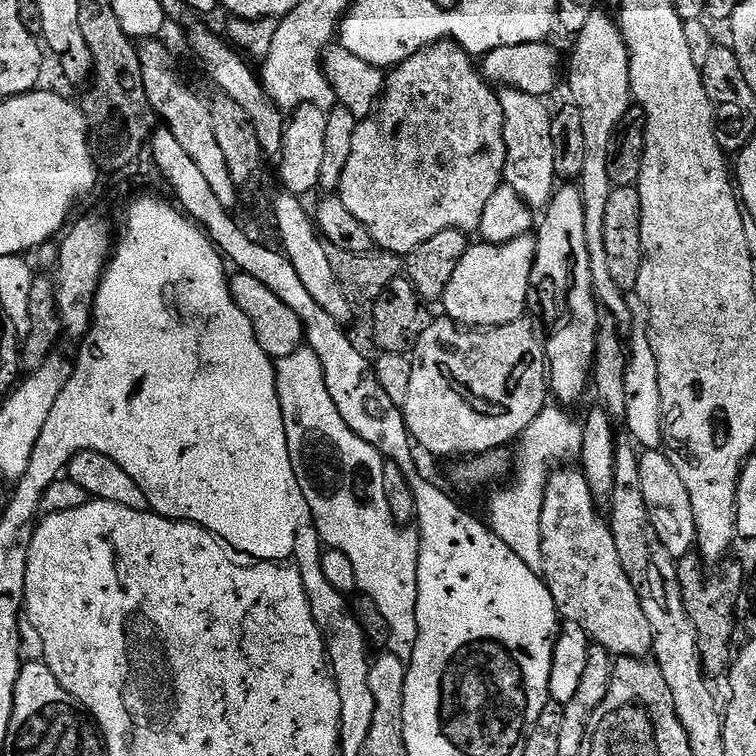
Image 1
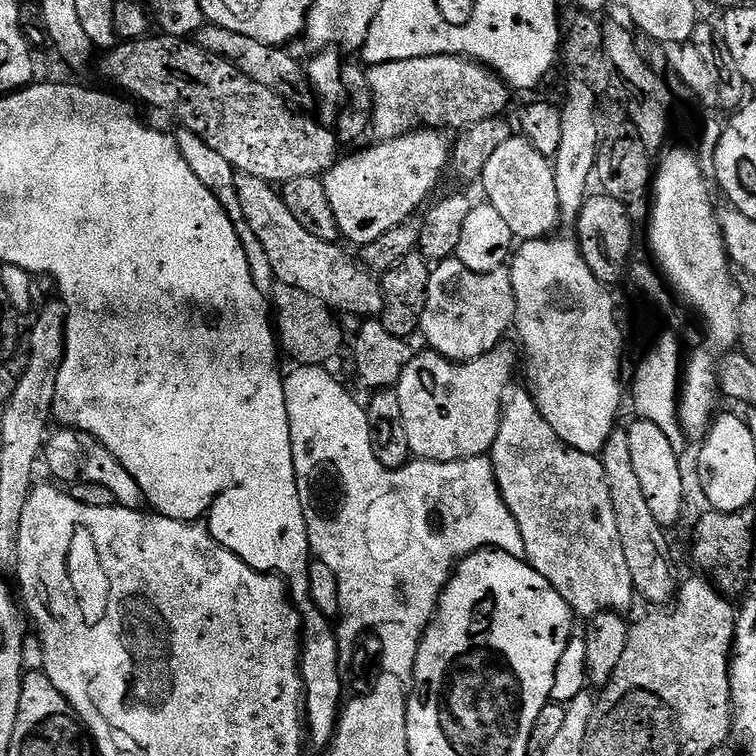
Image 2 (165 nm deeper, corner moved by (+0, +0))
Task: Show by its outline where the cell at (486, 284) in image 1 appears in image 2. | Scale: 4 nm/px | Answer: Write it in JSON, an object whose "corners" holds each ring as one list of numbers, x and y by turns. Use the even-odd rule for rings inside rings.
{"corners":[[455,258,441,260,432,268,432,277,428,283,426,306,420,319,419,331,424,332,424,340,431,351,448,360,473,360,490,350,501,347,508,328,513,327,516,319,516,299,512,289,512,273,507,267,493,272,475,272]]}

